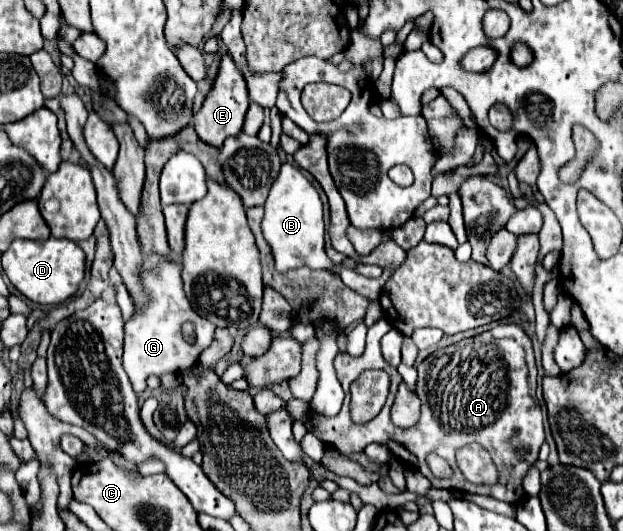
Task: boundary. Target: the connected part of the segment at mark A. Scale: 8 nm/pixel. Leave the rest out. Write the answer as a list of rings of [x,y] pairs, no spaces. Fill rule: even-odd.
[[[382,318],[374,326],[370,326],[366,338],[366,350],[362,356],[354,358],[346,352],[340,352],[336,356],[334,368],[346,392],[344,406],[333,418],[307,413],[300,419],[307,430],[324,444],[330,444],[336,450],[340,450],[342,454],[362,452],[368,444],[386,446],[390,452],[396,454],[396,444],[400,444],[414,456],[416,460],[414,466],[432,482],[434,488],[448,488],[448,490],[458,490],[456,472],[450,478],[436,478],[428,470],[426,454],[436,452],[452,466],[452,454],[456,452],[458,446],[464,446],[468,442],[478,442],[490,452],[500,472],[500,484],[492,488],[492,496],[508,504],[516,504],[518,500],[522,500],[520,494],[522,480],[538,460],[538,450],[544,442],[542,410],[534,396],[534,380],[532,380],[536,364],[534,364],[532,342],[526,336],[526,332],[516,324],[496,326],[474,338],[462,340],[460,344],[438,348],[434,354],[422,360],[418,364],[418,382],[416,382],[416,394],[422,400],[422,418],[414,428],[408,430],[400,430],[390,420],[390,408],[394,404],[394,396],[398,392],[402,378],[398,370],[390,366],[382,356],[380,340],[384,334],[386,334],[386,320]],[[368,368],[384,368],[390,374],[392,378],[390,396],[388,402],[384,404],[384,410],[378,414],[378,418],[366,424],[354,424],[350,418],[350,384]],[[520,446],[530,448],[526,460],[520,460],[514,454],[514,448]]]

